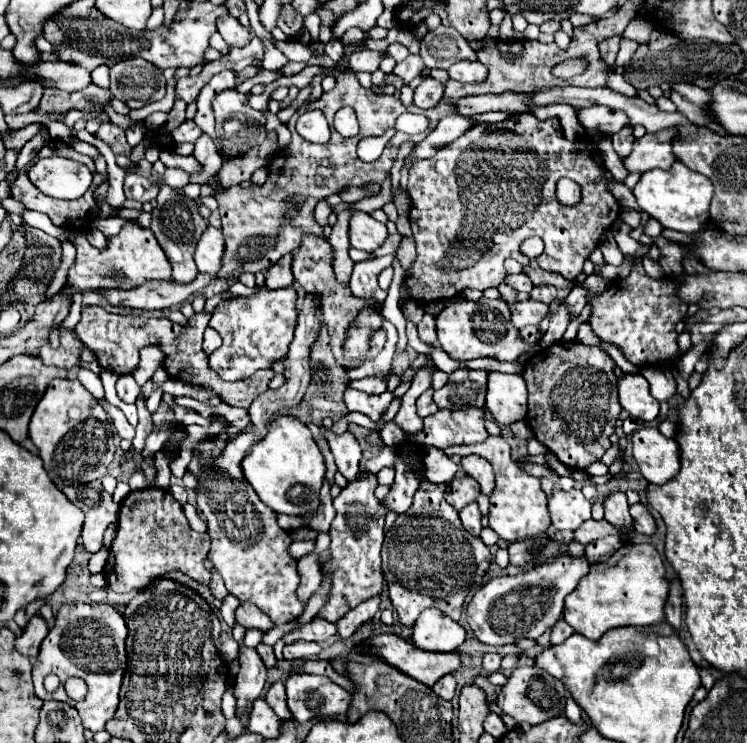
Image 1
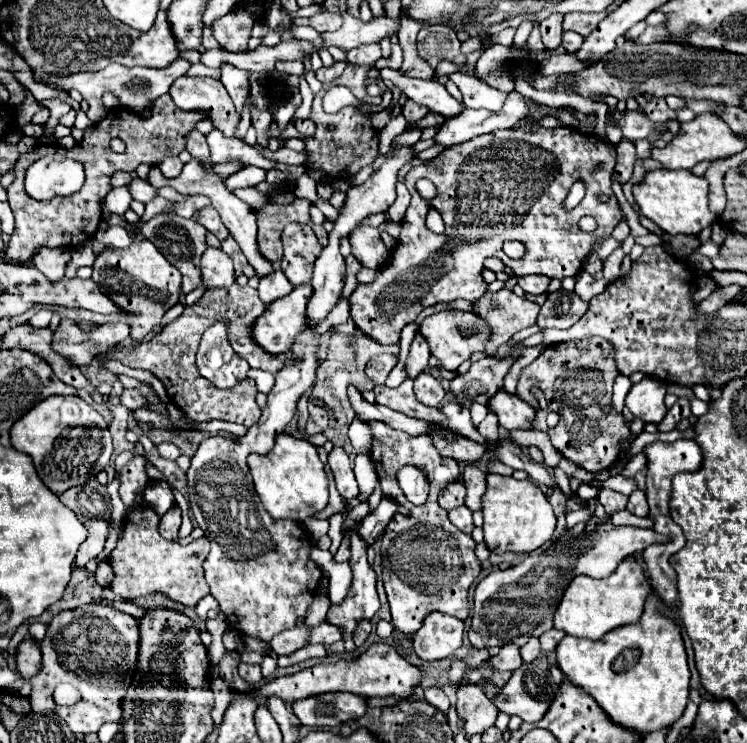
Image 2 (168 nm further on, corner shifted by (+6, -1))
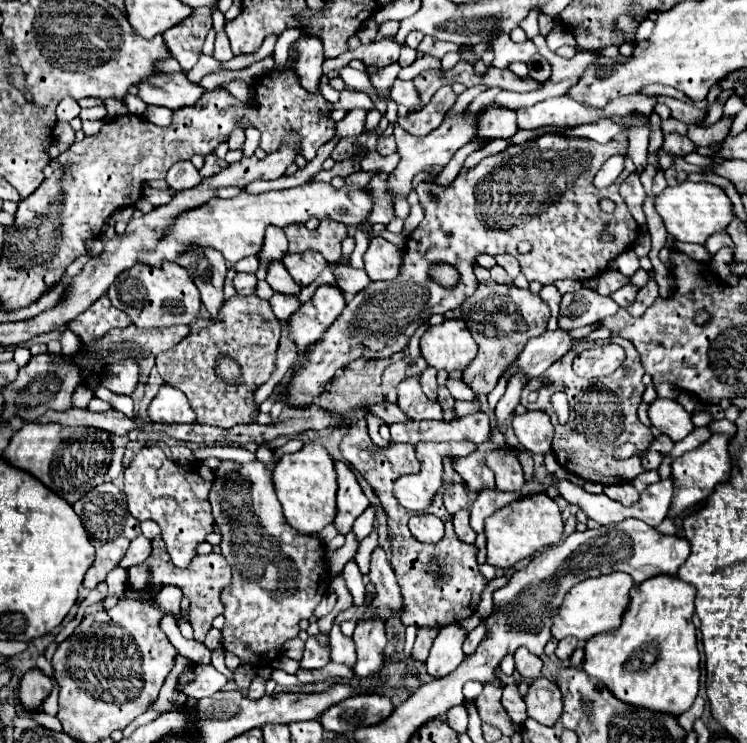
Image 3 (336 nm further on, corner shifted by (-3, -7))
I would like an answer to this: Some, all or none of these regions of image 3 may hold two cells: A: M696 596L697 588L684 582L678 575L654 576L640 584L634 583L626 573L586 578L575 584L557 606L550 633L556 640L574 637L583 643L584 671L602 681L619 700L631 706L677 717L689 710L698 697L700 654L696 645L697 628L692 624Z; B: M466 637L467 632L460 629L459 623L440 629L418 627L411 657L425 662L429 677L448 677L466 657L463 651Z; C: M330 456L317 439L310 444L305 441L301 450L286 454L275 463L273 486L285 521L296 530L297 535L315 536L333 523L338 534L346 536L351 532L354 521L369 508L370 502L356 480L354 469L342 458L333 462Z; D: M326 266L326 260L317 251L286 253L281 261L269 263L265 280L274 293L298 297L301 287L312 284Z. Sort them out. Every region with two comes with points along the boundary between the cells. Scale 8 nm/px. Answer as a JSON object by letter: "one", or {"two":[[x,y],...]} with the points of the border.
{"A":{"two":[[634,583],[628,592],[627,605],[621,613],[620,623],[582,642]]},"B":{"two":[[440,629],[432,642],[425,661]]},"C":{"two":[[334,462],[337,488],[336,512],[333,522]]},"D":{"two":[[281,260],[288,275],[300,287]]}}

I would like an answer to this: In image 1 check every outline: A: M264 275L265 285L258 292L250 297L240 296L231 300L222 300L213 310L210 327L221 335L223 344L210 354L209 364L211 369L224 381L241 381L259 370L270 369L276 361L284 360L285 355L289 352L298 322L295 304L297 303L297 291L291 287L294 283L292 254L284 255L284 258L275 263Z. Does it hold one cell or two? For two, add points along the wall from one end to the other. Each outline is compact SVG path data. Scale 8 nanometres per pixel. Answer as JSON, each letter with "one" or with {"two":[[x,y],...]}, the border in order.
{"A":{"two":[[264,286],[269,289],[290,287]]}}

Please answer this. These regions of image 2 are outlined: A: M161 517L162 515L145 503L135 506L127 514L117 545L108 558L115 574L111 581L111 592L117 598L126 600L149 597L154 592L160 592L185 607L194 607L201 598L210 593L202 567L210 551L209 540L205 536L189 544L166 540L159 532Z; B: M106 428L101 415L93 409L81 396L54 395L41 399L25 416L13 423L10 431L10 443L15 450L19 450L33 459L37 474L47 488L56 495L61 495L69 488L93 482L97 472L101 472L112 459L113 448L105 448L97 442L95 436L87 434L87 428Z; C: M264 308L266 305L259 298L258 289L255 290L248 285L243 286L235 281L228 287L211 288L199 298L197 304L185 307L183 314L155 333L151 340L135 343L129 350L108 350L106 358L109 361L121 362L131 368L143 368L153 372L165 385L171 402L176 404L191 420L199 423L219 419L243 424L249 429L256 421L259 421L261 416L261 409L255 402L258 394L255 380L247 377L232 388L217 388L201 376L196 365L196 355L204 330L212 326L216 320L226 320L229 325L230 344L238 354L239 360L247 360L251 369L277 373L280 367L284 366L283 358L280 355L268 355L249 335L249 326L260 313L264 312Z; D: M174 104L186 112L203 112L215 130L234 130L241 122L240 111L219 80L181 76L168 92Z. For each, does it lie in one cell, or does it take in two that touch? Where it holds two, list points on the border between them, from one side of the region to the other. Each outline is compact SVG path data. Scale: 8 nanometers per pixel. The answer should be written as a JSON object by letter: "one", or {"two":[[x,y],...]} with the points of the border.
{"A":"one","B":"one","C":"one","D":"one"}

